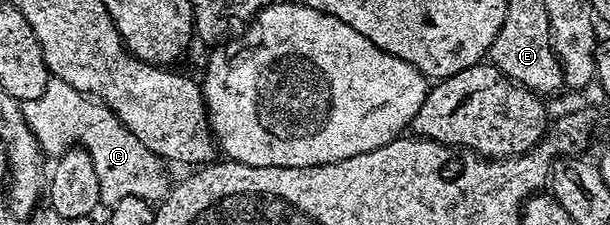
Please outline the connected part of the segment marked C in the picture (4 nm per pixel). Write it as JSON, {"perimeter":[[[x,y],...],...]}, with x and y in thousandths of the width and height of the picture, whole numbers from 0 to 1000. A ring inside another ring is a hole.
{"perimeter":[[[92,351],[77,369],[77,404],[64,440],[39,453],[41,542],[57,622],[67,640],[69,684],[92,707],[111,662],[131,653],[149,689],[156,778],[162,778],[166,911],[184,920],[195,884],[233,876],[246,902],[269,893],[280,836],[264,702],[241,671],[216,582],[164,449],[131,413],[123,387]]]}

